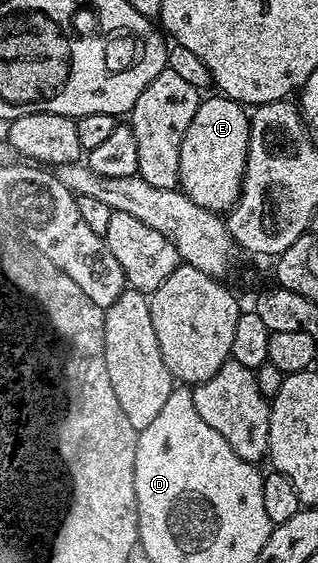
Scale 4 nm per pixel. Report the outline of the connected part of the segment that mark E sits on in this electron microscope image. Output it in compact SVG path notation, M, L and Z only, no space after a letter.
M203 97L196 108L196 116L192 116L192 124L188 124L188 132L184 132L184 144L180 144L180 180L179 187L200 208L208 208L215 212L229 211L242 190L242 177L248 160L248 140L250 139L250 114L247 107L231 98Z

